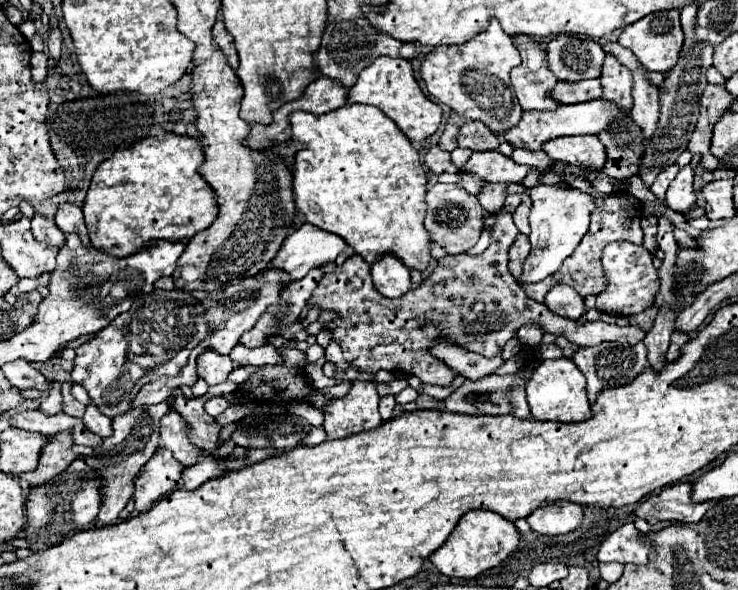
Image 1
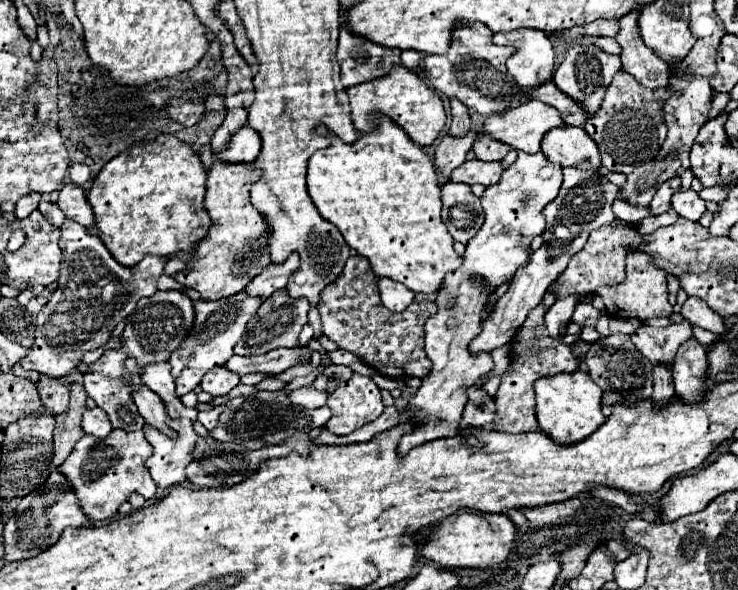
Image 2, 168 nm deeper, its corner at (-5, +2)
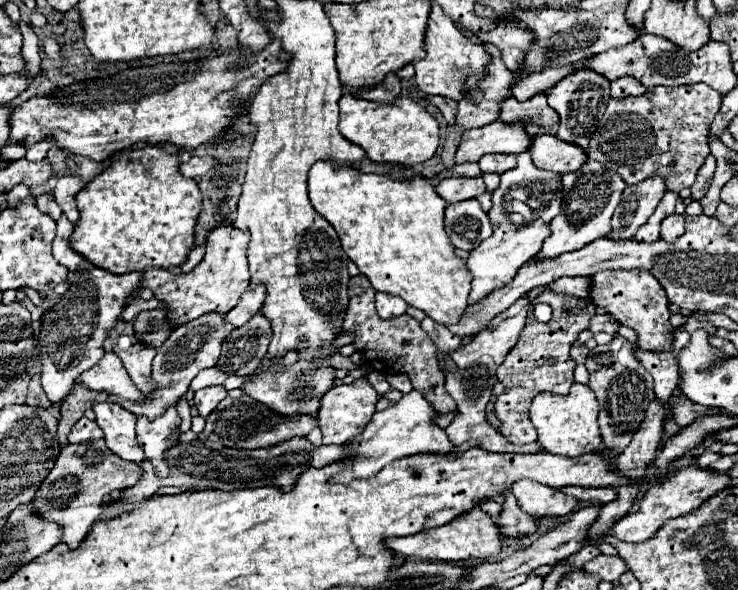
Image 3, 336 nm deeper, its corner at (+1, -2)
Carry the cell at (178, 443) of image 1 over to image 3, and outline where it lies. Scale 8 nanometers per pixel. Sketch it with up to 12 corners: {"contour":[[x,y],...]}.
{"contour":[[113,352],[79,380],[91,390],[141,404],[143,392]]}

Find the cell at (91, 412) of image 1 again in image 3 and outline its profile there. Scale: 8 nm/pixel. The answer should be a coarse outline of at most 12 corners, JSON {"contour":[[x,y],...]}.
{"contour":[[85,416],[73,426],[69,442],[103,438],[103,430]]}

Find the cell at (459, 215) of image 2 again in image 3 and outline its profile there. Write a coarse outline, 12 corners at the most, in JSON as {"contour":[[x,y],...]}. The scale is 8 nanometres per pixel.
{"contour":[[479,202],[447,204],[445,230],[455,248],[491,236]]}

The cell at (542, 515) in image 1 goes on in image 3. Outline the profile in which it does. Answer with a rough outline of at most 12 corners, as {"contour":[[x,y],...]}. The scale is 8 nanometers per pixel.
{"contour":[[533,480],[511,492],[519,508],[537,520],[563,518],[577,498]]}

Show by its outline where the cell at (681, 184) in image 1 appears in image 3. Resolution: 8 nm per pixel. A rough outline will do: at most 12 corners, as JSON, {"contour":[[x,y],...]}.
{"contour":[[685,214],[665,216],[661,238],[677,240],[683,232]]}

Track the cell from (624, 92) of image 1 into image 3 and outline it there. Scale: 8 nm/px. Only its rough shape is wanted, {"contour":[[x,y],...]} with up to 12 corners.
{"contour":[[721,94],[611,98],[587,156],[627,184],[693,186]]}

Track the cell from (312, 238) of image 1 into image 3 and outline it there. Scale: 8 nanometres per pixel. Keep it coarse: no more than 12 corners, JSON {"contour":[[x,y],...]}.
{"contour":[[265,284],[239,298],[237,306],[225,314],[237,328],[261,310]]}

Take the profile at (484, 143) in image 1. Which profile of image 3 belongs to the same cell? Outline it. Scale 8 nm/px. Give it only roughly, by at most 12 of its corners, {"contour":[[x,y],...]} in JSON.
{"contour":[[485,154],[483,172],[505,172],[515,166],[513,154]]}

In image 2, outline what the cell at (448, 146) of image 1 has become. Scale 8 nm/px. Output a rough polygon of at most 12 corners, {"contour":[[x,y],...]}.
{"contour":[[451,100],[451,128],[453,136],[463,136],[471,128],[469,110]]}

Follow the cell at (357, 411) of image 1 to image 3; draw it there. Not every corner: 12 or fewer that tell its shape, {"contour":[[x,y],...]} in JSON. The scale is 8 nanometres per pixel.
{"contour":[[367,378],[333,386],[321,400],[323,444],[359,436],[379,394]]}

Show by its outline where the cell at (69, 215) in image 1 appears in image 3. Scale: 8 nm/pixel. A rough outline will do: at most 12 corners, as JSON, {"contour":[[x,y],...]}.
{"contour":[[63,176],[53,190],[55,202],[71,224],[79,220],[75,196],[83,180]]}

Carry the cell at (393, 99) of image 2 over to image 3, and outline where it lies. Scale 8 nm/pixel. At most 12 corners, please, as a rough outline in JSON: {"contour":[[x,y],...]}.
{"contour":[[345,94],[341,134],[373,162],[417,166],[439,146],[437,118],[397,96]]}

